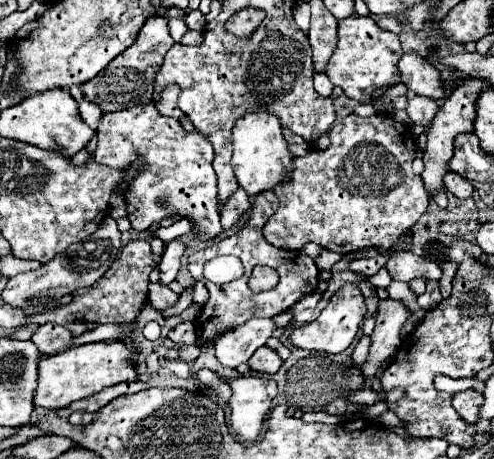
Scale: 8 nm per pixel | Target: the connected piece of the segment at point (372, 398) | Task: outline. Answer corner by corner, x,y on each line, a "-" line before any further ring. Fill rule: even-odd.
364,388
349,395
349,401
351,401
352,403
368,406
375,404
378,399
379,393
369,388

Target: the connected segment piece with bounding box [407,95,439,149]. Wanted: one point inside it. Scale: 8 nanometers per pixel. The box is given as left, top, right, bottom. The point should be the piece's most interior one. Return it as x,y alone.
422,110

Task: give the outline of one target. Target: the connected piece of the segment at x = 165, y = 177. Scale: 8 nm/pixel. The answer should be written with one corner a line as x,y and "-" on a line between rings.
137,105
133,109
103,113
97,127
97,149
93,159
97,163
127,169
135,155
145,155
143,173
139,173
125,193
127,217
137,231
149,229
153,223
179,215
195,221
201,239
213,239
221,233
217,177
211,167
213,147
197,131
185,131
173,117
157,113
155,105

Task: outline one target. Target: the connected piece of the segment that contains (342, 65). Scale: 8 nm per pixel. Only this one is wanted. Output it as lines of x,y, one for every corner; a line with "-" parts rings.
347,17
339,21
339,41
325,67
327,77
335,87
341,87
349,99
359,103
371,103
373,93
389,87
399,79
397,57
401,57
399,37
381,29
371,17

